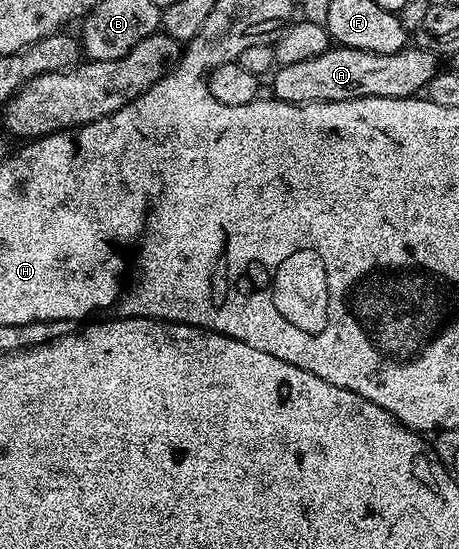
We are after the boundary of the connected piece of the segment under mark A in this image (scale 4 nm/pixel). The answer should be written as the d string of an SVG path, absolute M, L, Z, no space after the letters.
M330 46L319 58L307 58L307 62L291 62L282 64L272 73L272 99L291 102L292 104L310 104L311 102L331 102L332 100L354 100L364 96L382 96L404 100L418 95L431 82L431 78L439 71L438 53L428 52L426 48L406 46L395 54L375 54L354 48Z

